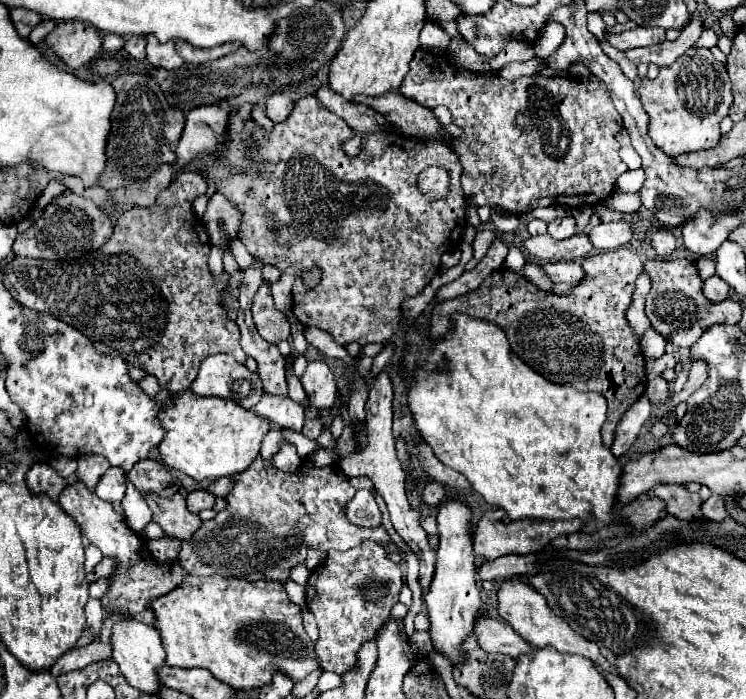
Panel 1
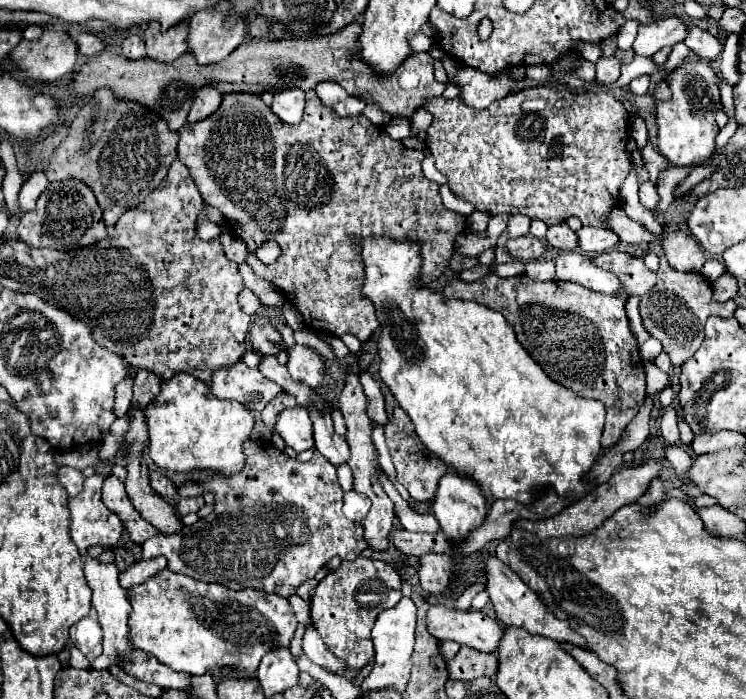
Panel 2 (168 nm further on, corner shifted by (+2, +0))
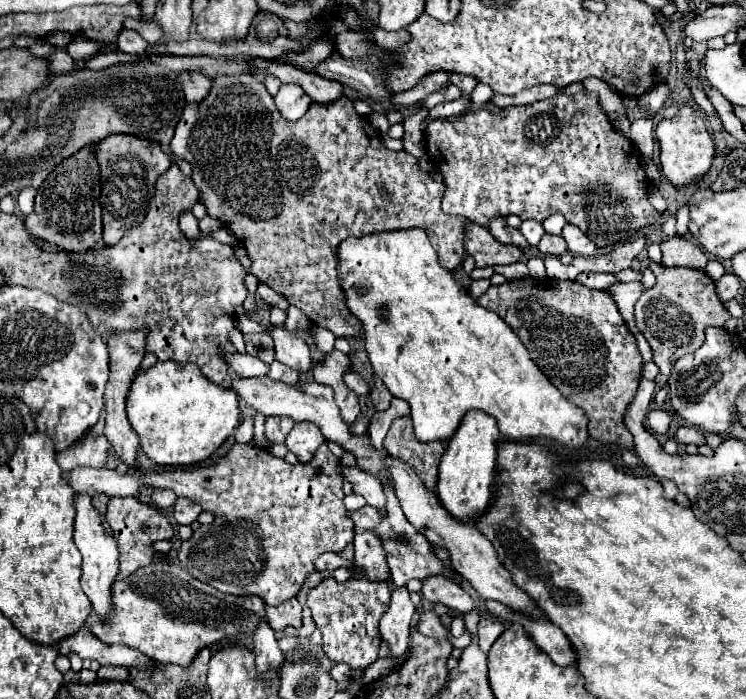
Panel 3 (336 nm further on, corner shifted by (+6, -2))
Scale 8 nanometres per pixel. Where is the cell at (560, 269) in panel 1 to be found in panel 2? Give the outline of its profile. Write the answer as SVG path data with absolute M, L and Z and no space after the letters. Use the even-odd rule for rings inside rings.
M563 252L555 262L557 274L555 280L577 282L585 288L591 288L601 294L617 294L623 290L623 284L613 272L607 272L593 264L593 260L581 252Z

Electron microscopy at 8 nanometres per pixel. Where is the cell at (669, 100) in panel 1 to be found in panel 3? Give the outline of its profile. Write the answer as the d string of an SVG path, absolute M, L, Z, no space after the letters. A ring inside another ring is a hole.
M683 106L673 118L661 120L655 126L655 134L657 134L659 146L661 146L661 152L659 152L661 172L673 186L689 186L695 176L703 176L709 172L713 156L715 156L713 138L707 132L705 120L701 118L701 114L695 108Z

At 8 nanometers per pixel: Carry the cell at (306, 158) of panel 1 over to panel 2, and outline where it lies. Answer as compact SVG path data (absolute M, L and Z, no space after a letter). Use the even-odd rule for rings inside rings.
M313 90L307 94L305 114L297 126L281 122L259 94L223 94L223 102L213 116L185 124L179 130L177 154L189 168L205 204L219 208L233 232L251 250L257 250L265 240L275 240L281 246L281 256L275 264L267 266L255 254L247 256L247 264L257 276L283 290L287 300L301 312L307 328L323 330L333 336L349 332L365 342L379 326L373 304L361 298L361 284L365 280L359 250L361 238L389 236L417 240L423 254L421 282L431 284L449 266L455 252L455 238L467 226L463 214L443 206L439 184L423 176L423 150L405 148L399 140L393 140L385 128L371 124L363 114L349 118L337 116L329 106L321 104Z

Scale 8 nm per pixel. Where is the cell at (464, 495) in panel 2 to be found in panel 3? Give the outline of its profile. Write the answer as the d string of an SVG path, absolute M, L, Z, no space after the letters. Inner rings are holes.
M469 412L461 428L453 434L439 462L439 480L437 480L437 498L443 508L459 522L473 522L489 506L489 484L493 482L493 468L497 458L497 440L499 440L497 422L485 412Z

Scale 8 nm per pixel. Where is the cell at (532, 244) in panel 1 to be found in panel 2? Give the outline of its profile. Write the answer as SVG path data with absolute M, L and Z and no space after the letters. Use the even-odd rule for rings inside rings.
M531 234L515 238L515 240L507 240L507 252L515 258L515 260L539 260L545 256L545 246Z

